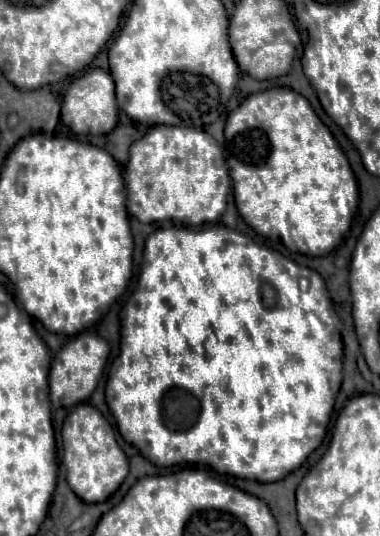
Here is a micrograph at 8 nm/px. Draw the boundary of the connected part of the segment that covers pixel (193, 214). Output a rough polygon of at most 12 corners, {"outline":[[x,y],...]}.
{"outline":[[157,125],[131,145],[127,211],[199,227],[231,191],[223,149]]}

